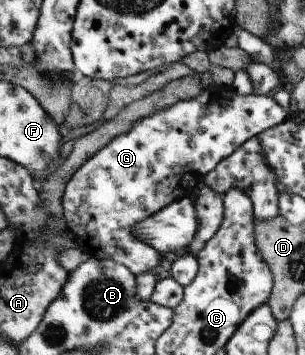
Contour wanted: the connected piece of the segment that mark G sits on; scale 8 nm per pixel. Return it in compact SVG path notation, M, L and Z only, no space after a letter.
M212 85L195 99L179 101L137 121L131 131L117 135L107 147L87 159L67 183L61 205L66 228L73 235L72 241L90 258L111 259L126 266L135 276L166 263L166 258L155 247L135 237L135 225L179 199L191 198L199 183L217 167L219 161L232 155L249 139L282 123L288 116L288 109L281 107L272 95L241 96L232 86Z

